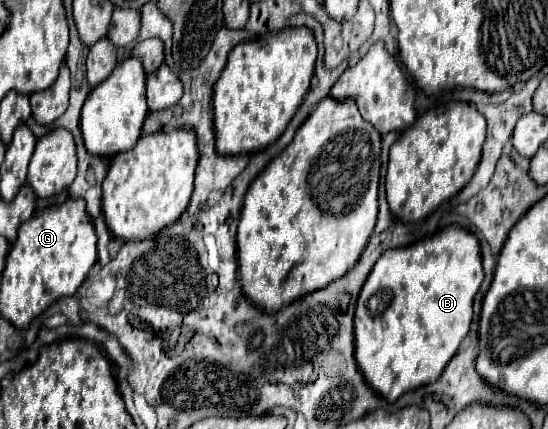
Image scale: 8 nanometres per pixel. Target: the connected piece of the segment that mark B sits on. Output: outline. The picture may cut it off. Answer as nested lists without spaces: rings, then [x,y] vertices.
[[[448,225],[436,235],[412,243],[408,247],[386,251],[370,271],[356,307],[354,339],[356,361],[368,385],[394,403],[402,393],[434,383],[458,345],[468,335],[472,323],[472,303],[484,279],[480,243],[474,233],[460,225]]]

